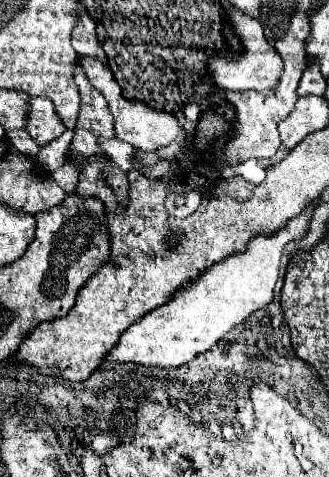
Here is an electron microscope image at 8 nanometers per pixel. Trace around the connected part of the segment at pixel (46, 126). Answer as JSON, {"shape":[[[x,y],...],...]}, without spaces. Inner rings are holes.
{"shape":[[[33,98],[29,106],[27,132],[39,146],[47,146],[53,138],[61,136],[66,127],[55,112],[55,106],[49,98]]]}

